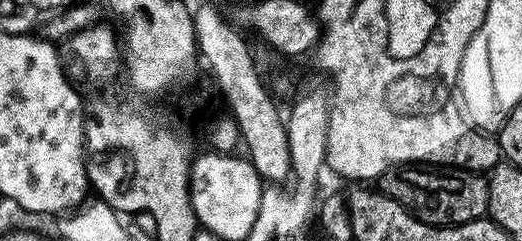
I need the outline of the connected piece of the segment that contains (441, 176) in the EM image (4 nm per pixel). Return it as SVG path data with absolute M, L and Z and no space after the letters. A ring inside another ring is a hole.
M398 165L382 173L379 184L380 192L428 225L462 225L482 220L489 212L489 177L479 173Z

